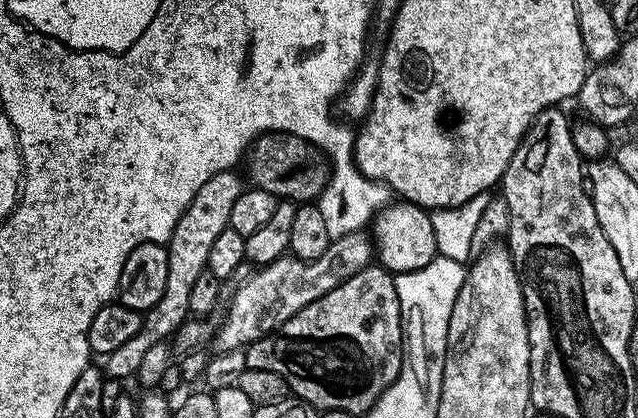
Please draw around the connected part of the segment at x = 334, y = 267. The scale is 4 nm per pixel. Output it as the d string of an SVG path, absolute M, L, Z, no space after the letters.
M362 231L332 238L327 251L323 251L323 255L319 255L319 259L314 261L300 261L297 257L286 255L277 261L272 261L269 265L260 266L253 271L253 274L249 273L244 278L238 291L227 304L227 308L224 310L224 321L212 339L212 348L215 347L214 350L217 353L245 349L252 341L277 332L283 323L287 323L287 319L291 319L296 313L303 311L303 307L307 307L307 303L315 303L315 299L327 295L327 291L335 291L335 287L339 287L339 283L351 279L351 275L355 275L360 269L366 269L374 257L372 236L368 232Z

